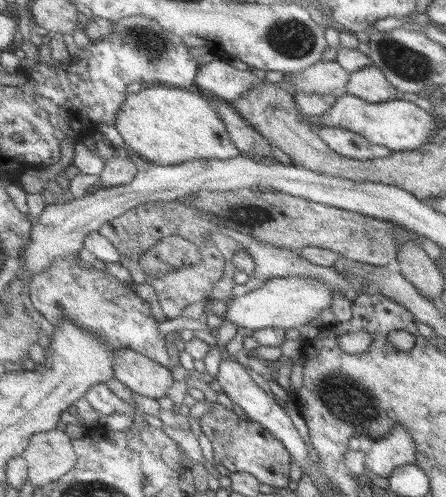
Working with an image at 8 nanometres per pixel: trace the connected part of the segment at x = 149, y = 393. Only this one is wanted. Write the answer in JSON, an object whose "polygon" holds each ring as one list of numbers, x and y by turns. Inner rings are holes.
{"polygon":[[127,348,115,351,114,376,134,394,156,400,166,398,175,382,168,367]]}

